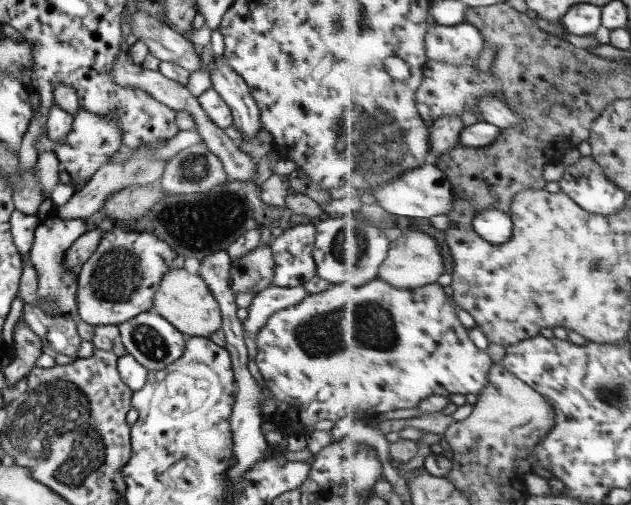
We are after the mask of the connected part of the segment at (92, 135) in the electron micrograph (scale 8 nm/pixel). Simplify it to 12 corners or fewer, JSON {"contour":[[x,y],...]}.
{"contour":[[73,114],[63,142],[43,132],[37,154],[53,151],[69,184],[87,182],[122,148],[111,118]]}

